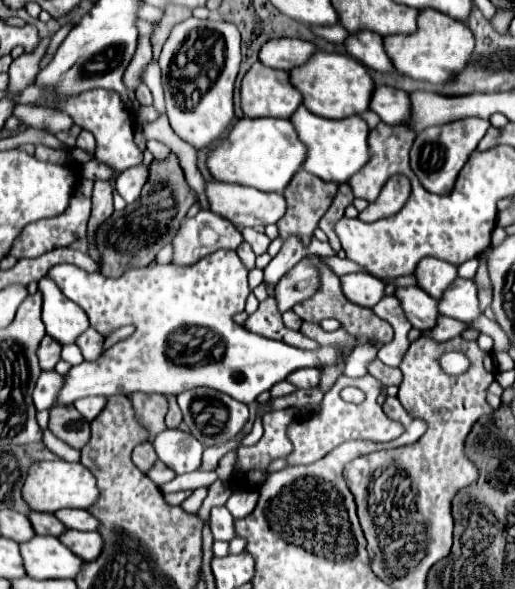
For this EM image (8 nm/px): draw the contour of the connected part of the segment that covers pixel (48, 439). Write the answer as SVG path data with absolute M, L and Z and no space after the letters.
M49 429L43 431L43 443L45 443L55 455L59 455L59 457L65 459L65 461L79 461L79 459L81 459L81 453L79 453L77 449L69 447L69 445L63 443L61 439L57 439Z

